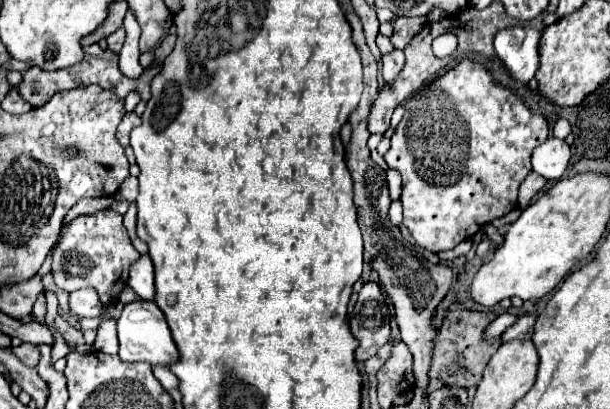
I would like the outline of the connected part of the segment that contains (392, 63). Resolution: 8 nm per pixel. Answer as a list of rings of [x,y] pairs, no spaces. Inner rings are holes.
[[[394,49],[392,53],[382,55],[382,73],[386,83],[394,81],[396,75],[402,71],[402,67],[404,67],[404,53],[400,49]]]

